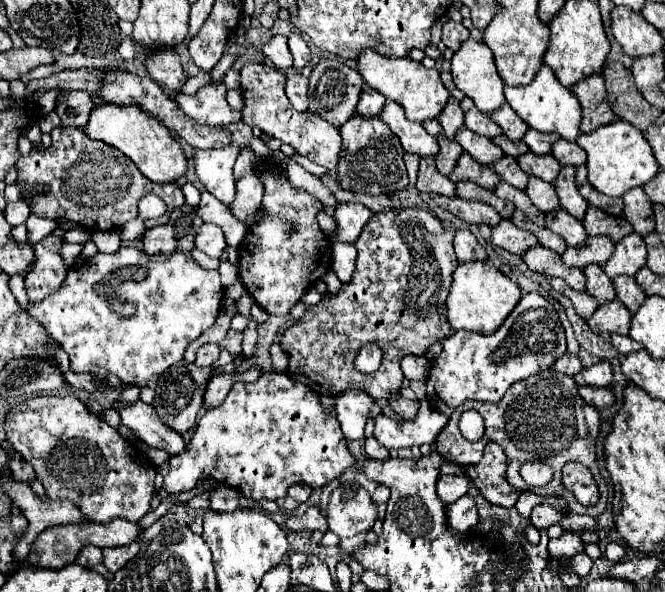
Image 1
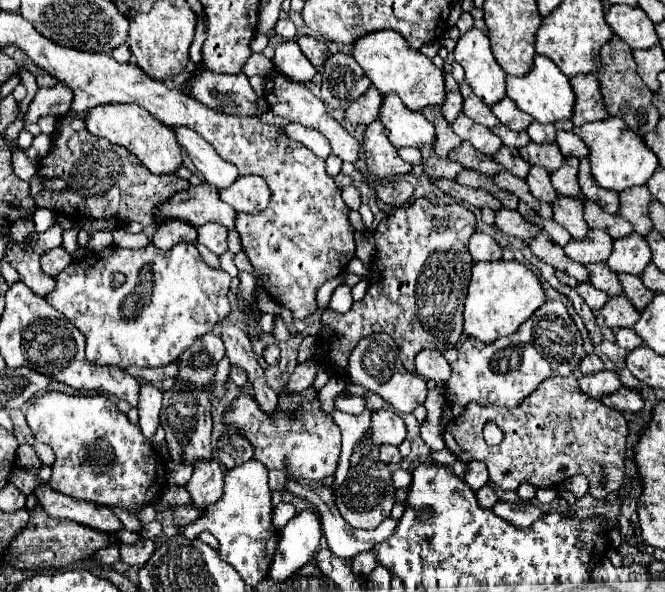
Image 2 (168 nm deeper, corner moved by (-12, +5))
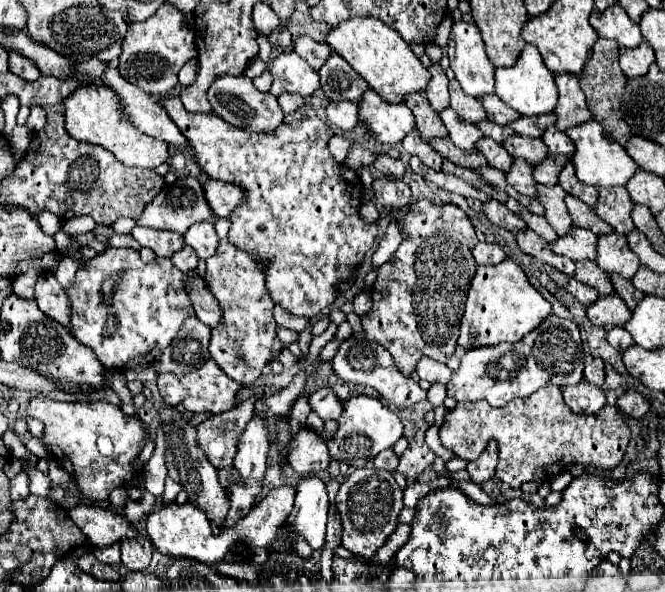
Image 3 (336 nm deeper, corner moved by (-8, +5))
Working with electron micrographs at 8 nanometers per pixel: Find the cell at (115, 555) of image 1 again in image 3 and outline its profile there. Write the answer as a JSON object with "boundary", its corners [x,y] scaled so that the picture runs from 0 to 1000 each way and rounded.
{"boundary":[[[202,907],[202,910],[183,910],[183,954],[195,965],[220,965],[229,941],[229,917],[223,907]]]}

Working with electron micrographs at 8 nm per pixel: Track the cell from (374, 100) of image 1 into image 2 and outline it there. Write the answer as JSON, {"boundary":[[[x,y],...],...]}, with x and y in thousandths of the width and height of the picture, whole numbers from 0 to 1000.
{"boundary":[[[558,145],[552,155],[535,169],[535,174],[526,174],[519,188],[519,201],[529,211],[553,211],[568,201],[568,188],[574,176],[574,159]]]}

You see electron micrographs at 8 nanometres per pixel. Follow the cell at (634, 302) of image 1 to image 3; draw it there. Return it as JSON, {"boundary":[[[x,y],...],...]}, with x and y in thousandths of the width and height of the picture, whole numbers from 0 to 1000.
{"boundary":[[[920,461],[920,465],[917,465],[917,471],[920,471],[920,481],[923,481],[926,495],[941,508],[941,515],[944,515],[947,522],[953,522],[953,519],[968,505],[968,495],[965,495],[965,492],[959,492],[959,488],[950,481],[950,475],[938,471],[935,465]]]}

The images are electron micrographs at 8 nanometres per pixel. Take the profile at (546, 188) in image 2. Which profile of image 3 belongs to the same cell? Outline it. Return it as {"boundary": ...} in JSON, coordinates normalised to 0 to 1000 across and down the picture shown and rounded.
{"boundary":[[[773,269],[770,285],[761,292],[764,309],[785,329],[806,333],[806,306],[803,306],[803,282],[788,269]]]}

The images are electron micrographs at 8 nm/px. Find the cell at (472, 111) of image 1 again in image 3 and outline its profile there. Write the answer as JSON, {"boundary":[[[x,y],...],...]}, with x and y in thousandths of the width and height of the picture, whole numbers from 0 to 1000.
{"boundary":[[[686,133],[677,137],[677,167],[680,167],[677,181],[689,191],[692,201],[698,201],[704,208],[722,208],[731,201],[731,188],[725,181],[725,174],[719,167],[710,167],[707,160],[701,160]]]}

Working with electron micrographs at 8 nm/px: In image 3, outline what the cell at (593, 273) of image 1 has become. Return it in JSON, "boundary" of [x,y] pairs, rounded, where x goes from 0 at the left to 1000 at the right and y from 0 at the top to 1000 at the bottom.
{"boundary":[[[887,438],[869,441],[869,444],[866,444],[866,461],[863,461],[863,468],[866,468],[872,478],[881,478],[881,481],[899,488],[902,498],[920,498],[920,495],[923,495],[923,485],[920,485],[920,478],[917,478],[917,465],[908,461],[908,458],[896,448],[896,441],[887,441]]]}

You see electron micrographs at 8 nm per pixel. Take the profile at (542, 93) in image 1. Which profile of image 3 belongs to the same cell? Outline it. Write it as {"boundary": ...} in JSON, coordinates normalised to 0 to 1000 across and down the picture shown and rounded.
{"boundary":[[[791,76],[773,113],[746,117],[746,160],[782,194],[806,198],[806,194],[833,188],[839,171],[839,147],[833,140],[833,123],[815,103],[815,93],[809,90],[809,83],[800,76]]]}

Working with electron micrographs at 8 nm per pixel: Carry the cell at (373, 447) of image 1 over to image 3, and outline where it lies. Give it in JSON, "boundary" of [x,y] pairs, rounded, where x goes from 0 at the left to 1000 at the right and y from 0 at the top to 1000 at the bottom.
{"boundary":[[[580,758],[580,762],[574,762],[574,765],[562,775],[562,785],[565,785],[568,792],[586,792],[586,796],[595,796],[598,769],[595,769],[589,758]]]}

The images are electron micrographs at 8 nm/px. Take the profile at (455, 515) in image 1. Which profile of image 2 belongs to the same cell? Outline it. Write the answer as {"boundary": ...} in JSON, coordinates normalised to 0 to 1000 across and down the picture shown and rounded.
{"boundary":[[[728,819],[728,823],[716,833],[716,840],[719,840],[722,853],[725,853],[725,856],[734,856],[734,860],[740,860],[740,853],[749,846],[749,840],[746,840],[746,833],[743,833],[743,826],[740,826],[737,819]]]}

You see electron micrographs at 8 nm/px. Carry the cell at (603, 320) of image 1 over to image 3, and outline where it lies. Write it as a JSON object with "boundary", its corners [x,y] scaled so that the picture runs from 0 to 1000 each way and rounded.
{"boundary":[[[914,498],[914,502],[899,502],[896,512],[890,512],[884,522],[884,539],[893,549],[905,552],[923,552],[923,549],[938,549],[950,525],[941,519],[941,512],[929,498]]]}

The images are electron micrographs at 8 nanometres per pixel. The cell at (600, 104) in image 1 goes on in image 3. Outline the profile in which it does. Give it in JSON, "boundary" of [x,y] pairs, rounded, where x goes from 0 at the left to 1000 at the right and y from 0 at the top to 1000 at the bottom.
{"boundary":[[[836,123],[836,144],[842,154],[842,167],[836,177],[836,215],[842,221],[851,221],[857,215],[875,211],[890,201],[890,191],[881,181],[878,157],[872,150],[872,133],[857,123]]]}

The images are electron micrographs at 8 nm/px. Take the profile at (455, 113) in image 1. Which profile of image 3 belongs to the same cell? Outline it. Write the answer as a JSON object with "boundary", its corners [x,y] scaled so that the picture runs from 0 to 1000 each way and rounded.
{"boundary":[[[653,106],[653,110],[647,113],[647,123],[650,123],[650,133],[647,133],[644,147],[641,147],[641,164],[644,164],[647,177],[650,177],[650,184],[653,184],[656,191],[662,191],[662,188],[668,188],[668,184],[677,181],[674,130],[671,130],[668,117],[665,117],[659,106]]]}

